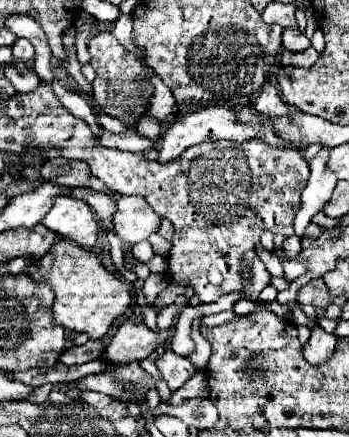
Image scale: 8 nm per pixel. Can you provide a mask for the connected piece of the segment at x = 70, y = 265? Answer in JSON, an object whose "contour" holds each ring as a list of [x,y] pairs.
{"contour":[[[59,241],[59,253],[55,253],[53,249],[41,257],[41,259],[35,259],[37,265],[31,265],[29,267],[29,275],[37,281],[43,281],[43,283],[49,283],[51,289],[55,291],[55,303],[53,303],[53,317],[55,317],[55,323],[59,323],[61,327],[73,331],[73,333],[87,333],[91,339],[103,339],[109,329],[113,327],[115,319],[121,317],[131,305],[133,305],[133,289],[129,289],[129,285],[125,281],[121,281],[119,277],[115,277],[113,273],[109,273],[95,257],[93,251],[89,249],[83,249],[83,247],[77,247],[77,243],[69,243],[69,241]]]}

